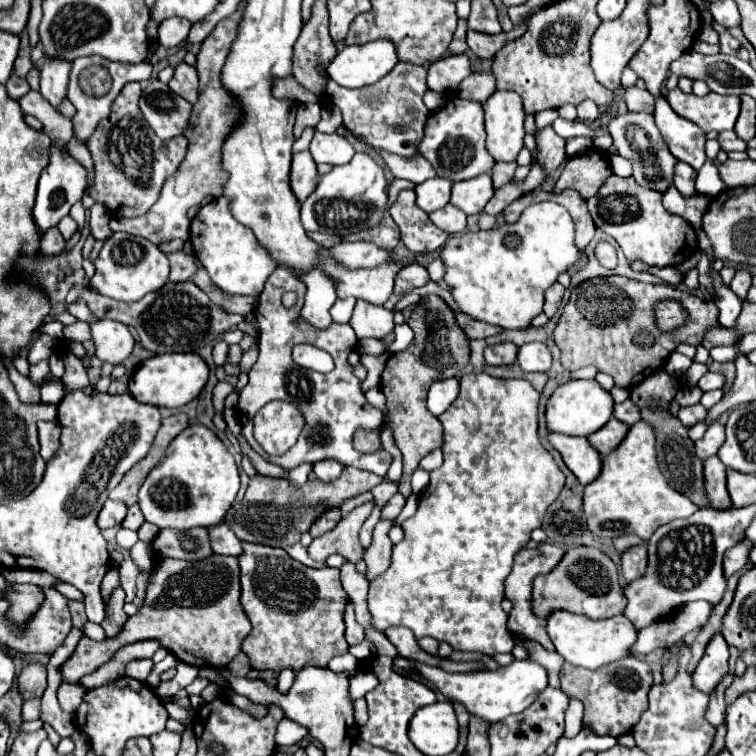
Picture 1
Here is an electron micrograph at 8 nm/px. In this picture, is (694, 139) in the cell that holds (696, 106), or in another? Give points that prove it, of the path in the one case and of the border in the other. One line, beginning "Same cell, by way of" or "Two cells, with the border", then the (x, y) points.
Two cells, with the border (666, 97), (671, 109), (675, 113), (692, 121), (706, 132)

